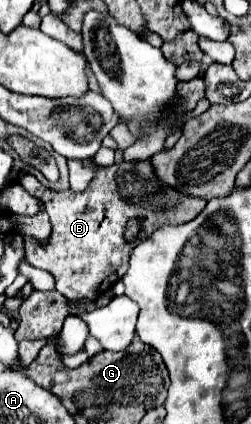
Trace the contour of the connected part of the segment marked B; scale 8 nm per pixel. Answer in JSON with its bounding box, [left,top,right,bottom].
[18,162,206,300]

